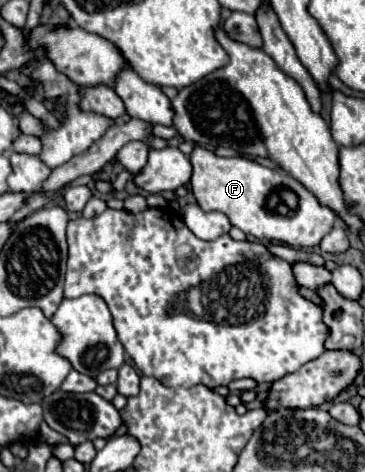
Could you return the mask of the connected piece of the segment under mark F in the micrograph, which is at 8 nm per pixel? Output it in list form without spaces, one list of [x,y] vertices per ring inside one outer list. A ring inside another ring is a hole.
[[[200,146],[192,152],[192,166],[194,174],[190,180],[190,188],[200,208],[204,208],[206,212],[224,212],[236,228],[262,242],[280,242],[294,248],[310,248],[318,246],[320,240],[334,226],[336,214],[330,208],[320,206],[316,196],[312,196],[312,192],[308,192],[298,180],[290,178],[286,172],[280,172],[276,168],[264,168],[240,156],[220,158]],[[284,200],[288,202],[286,208],[278,208]]]

